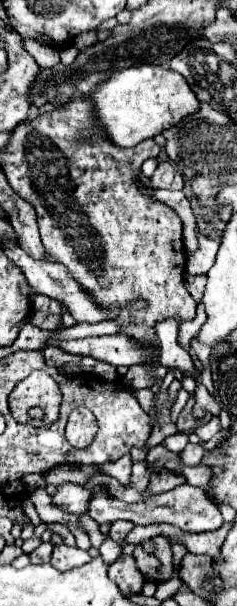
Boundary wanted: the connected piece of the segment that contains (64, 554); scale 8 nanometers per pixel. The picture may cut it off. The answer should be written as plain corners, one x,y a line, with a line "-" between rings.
56,545
52,551
50,563
58,569
64,571
64,567
78,567
88,563
92,557
88,551
82,551
78,547
68,547
68,545

